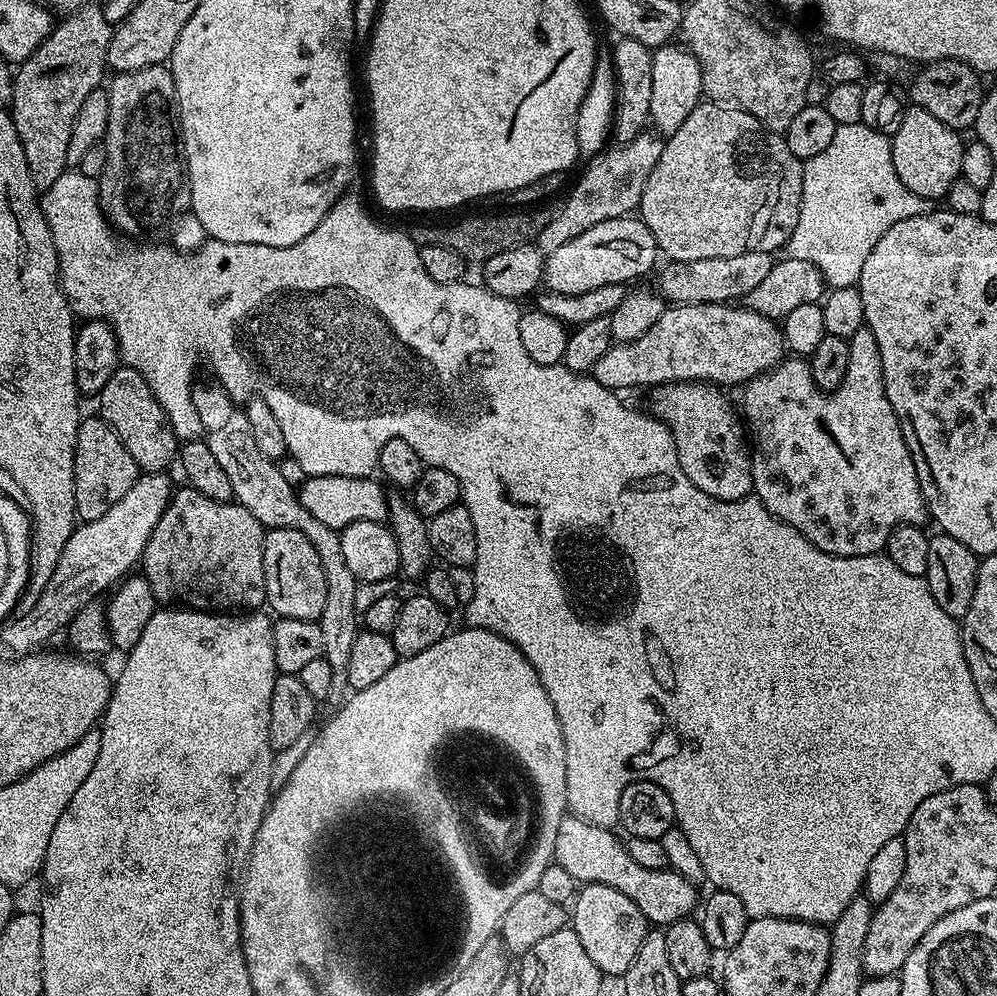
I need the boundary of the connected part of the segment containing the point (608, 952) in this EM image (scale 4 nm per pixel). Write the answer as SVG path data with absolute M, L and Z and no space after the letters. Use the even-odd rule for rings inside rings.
M584 884L577 891L570 908L570 927L576 931L586 954L594 961L594 966L605 976L623 977L626 970L638 958L642 942L648 937L648 919L618 890L605 884Z

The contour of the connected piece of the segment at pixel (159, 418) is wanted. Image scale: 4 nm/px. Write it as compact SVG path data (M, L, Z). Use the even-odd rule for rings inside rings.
M127 366L117 368L116 373L102 386L98 393L100 400L99 415L118 434L122 446L130 450L130 458L140 468L141 473L164 472L173 467L178 456L178 441L158 398L154 398L154 390L138 374L138 370Z

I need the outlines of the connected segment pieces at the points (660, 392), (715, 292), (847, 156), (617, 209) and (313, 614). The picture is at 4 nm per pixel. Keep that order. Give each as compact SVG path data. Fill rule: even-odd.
M681 382L679 384L657 384L647 393L648 404L651 415L663 422L664 425L672 431L674 438L674 446L678 450L678 462L682 462L682 470L686 470L686 478L690 478L690 482L694 482L694 486L698 486L698 490L702 490L706 494L710 494L719 500L743 500L752 492L752 458L750 455L750 440L746 435L745 425L742 423L742 416L739 411L732 409L732 404L723 396L721 389L711 382Z
M771 252L734 254L734 258L698 258L694 262L668 262L664 269L659 269L661 272L658 291L665 301L676 306L736 302L739 301L739 296L740 299L748 297L750 290L755 290L758 282L765 280L773 263L774 256Z
M861 123L838 124L830 146L826 146L822 154L814 154L814 158L804 164L798 226L794 226L786 252L791 259L813 264L824 276L824 283L829 289L850 288L859 285L862 266L870 250L878 246L878 238L882 238L882 234L886 234L894 222L914 218L929 211L929 208L929 201L914 194L914 190L906 190L902 178L898 178L898 170L894 170L892 141L885 133Z
M645 130L638 138L609 147L591 157L589 164L592 165L581 174L576 189L568 196L568 201L557 212L553 211L546 226L542 226L538 237L540 251L547 254L558 250L558 246L570 242L570 238L578 238L578 234L586 234L586 230L590 230L590 226L598 226L598 222L632 216L639 209L642 190L646 190L650 170L654 170L663 149L664 140Z
M289 528L267 529L264 534L264 569L266 604L277 612L277 617L319 621L322 610L326 610L326 574L306 534Z

